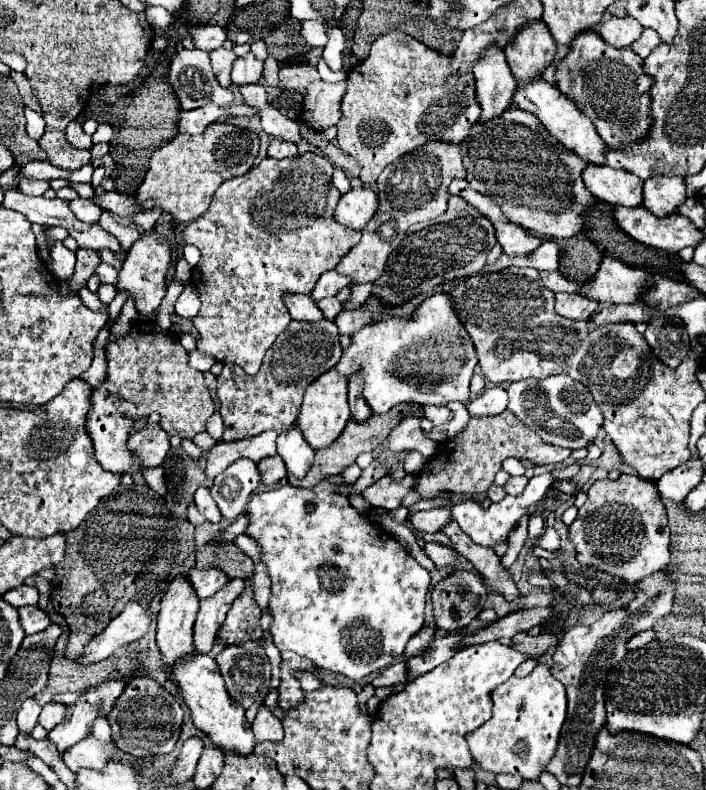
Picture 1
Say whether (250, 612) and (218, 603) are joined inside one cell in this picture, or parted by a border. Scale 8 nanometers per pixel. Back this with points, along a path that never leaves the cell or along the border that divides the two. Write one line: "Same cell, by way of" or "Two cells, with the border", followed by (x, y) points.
Two cells, with the border (218, 637), (219, 630), (222, 628), (227, 612), (231, 609), (235, 598), (242, 595), (245, 591), (245, 580)

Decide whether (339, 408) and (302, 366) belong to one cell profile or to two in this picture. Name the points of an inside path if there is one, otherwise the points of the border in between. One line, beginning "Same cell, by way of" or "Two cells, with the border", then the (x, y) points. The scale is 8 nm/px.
Two cells, with the border (296, 424), (307, 386), (313, 380), (316, 380), (319, 376), (335, 367)

